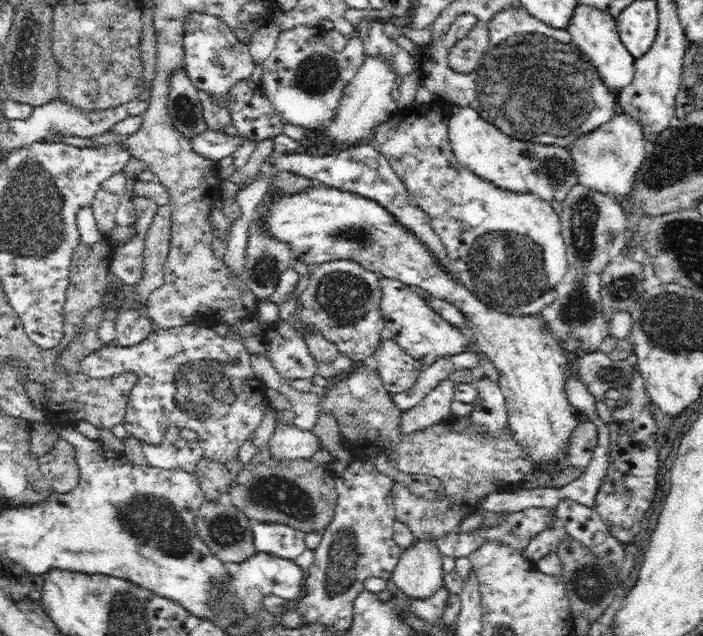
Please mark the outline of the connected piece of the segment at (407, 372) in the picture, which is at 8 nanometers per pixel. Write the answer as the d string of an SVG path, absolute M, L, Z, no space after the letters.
M392 339L380 341L369 363L378 370L384 389L391 395L410 391L424 369Z

